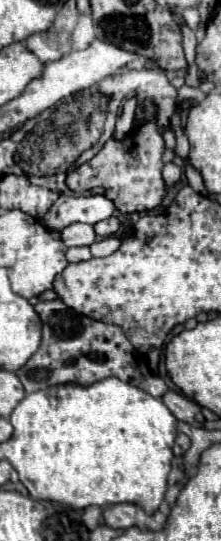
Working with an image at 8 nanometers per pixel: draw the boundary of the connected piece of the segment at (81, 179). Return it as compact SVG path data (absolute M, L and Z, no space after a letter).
M151 99L143 101L143 113L145 123L133 125L133 129L121 141L111 137L93 159L89 159L67 175L65 183L67 187L71 187L71 191L81 195L93 187L105 187L107 199L111 199L115 203L115 209L121 213L143 213L161 205L167 195L167 187L161 177L161 157L165 151L165 143L155 123L157 105Z

